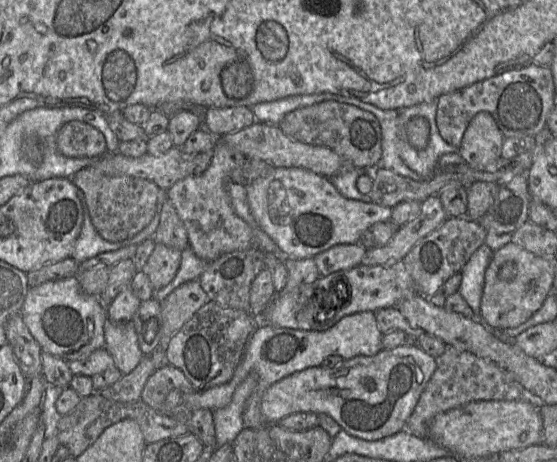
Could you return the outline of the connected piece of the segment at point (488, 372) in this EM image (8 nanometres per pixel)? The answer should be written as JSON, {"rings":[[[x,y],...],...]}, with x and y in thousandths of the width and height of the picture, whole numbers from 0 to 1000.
{"rings":[[[801,749],[797,762],[783,773],[783,799],[732,903],[729,929],[745,944],[768,946],[772,916],[788,894],[849,868],[923,864],[950,866],[950,851],[917,807],[898,799],[880,779],[813,749]]]}

